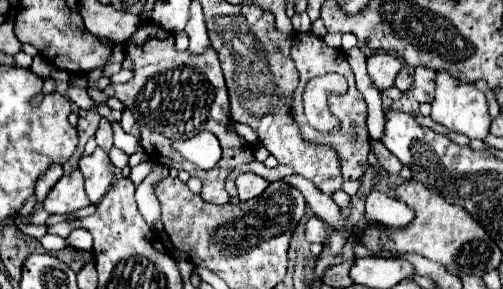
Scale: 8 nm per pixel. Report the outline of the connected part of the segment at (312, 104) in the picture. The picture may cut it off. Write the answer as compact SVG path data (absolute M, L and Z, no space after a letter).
M325 74L307 82L303 94L305 116L315 130L319 132L339 130L341 122L329 112L327 98L329 94L343 96L345 92L347 92L347 80L343 80L339 74Z

